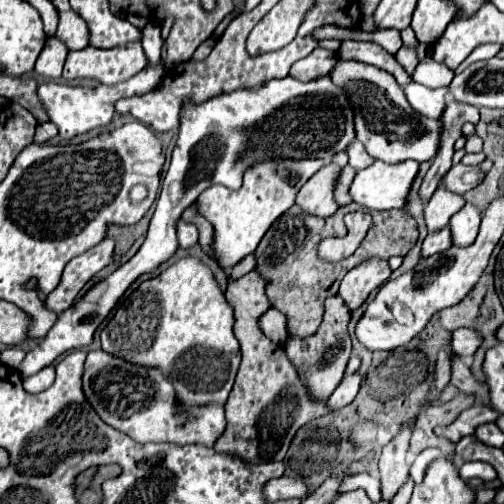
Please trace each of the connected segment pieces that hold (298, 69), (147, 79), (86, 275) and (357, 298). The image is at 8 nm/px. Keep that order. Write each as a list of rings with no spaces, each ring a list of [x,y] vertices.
[[[316,48],[308,58],[302,58],[298,60],[292,70],[290,70],[290,76],[296,78],[296,80],[314,80],[318,78],[320,74],[328,74],[334,64],[336,64],[336,52],[330,52],[330,50],[324,50],[324,48]]]
[[[160,62],[160,64],[148,64],[142,72],[138,72],[130,80],[124,80],[124,82],[112,84],[112,86],[100,84],[100,86],[92,88],[92,86],[68,86],[68,84],[58,84],[58,82],[42,82],[38,86],[38,96],[48,110],[50,122],[54,122],[60,130],[60,136],[68,140],[68,138],[84,134],[92,128],[106,126],[114,116],[116,100],[126,98],[126,96],[146,94],[148,90],[154,90],[160,84],[164,72],[166,72],[166,64]]]
[[[104,238],[94,248],[90,248],[84,254],[72,258],[62,272],[62,280],[60,280],[58,288],[52,294],[48,294],[46,308],[50,308],[56,314],[70,308],[74,298],[78,296],[78,292],[84,288],[84,284],[96,272],[100,272],[102,268],[106,268],[112,262],[114,246],[116,246],[116,242],[112,238]]]
[[[368,260],[368,262],[362,262],[358,268],[350,270],[342,278],[342,284],[338,290],[346,306],[350,310],[356,310],[374,288],[382,286],[390,278],[392,270],[388,268],[390,266],[386,260]]]

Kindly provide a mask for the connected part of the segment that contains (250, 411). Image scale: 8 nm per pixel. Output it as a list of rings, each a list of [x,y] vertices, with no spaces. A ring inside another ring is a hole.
[[[248,272],[246,276],[242,278],[236,278],[236,280],[228,280],[226,284],[226,298],[228,302],[232,302],[234,306],[234,312],[236,312],[236,324],[234,324],[234,332],[236,332],[236,338],[240,342],[240,350],[242,350],[242,364],[240,364],[240,370],[238,370],[238,376],[236,376],[236,384],[230,392],[230,398],[226,402],[226,420],[228,420],[228,426],[224,430],[224,434],[216,440],[214,444],[214,450],[216,452],[232,452],[232,454],[238,454],[242,460],[246,462],[254,462],[254,464],[260,464],[260,462],[272,462],[272,460],[284,460],[286,452],[288,452],[288,446],[292,444],[292,430],[294,430],[294,436],[296,432],[320,418],[320,416],[326,416],[330,412],[326,400],[316,400],[310,396],[308,392],[308,386],[300,380],[298,376],[298,370],[296,366],[288,360],[284,348],[282,348],[282,356],[278,354],[276,358],[276,350],[280,348],[280,344],[274,344],[270,338],[264,336],[264,332],[260,330],[258,326],[258,318],[270,308],[270,302],[266,298],[266,280],[256,272]]]

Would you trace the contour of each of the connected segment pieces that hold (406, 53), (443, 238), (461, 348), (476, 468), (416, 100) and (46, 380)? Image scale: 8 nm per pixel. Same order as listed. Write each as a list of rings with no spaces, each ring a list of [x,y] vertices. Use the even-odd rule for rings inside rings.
[[[402,46],[396,54],[396,60],[406,68],[408,74],[414,72],[414,64],[418,62],[418,54],[416,54],[416,48],[414,46]]]
[[[442,228],[438,232],[430,232],[426,236],[426,240],[422,242],[422,256],[432,256],[432,254],[438,254],[440,250],[446,250],[452,246],[452,234],[450,234],[450,228]]]
[[[460,328],[452,332],[452,348],[458,356],[474,356],[482,344],[482,334],[474,328]]]
[[[466,462],[466,464],[462,464],[462,468],[460,468],[460,476],[462,476],[464,480],[480,478],[480,480],[484,480],[484,482],[492,482],[492,480],[498,478],[496,470],[494,470],[492,464],[488,464],[488,462]]]
[[[410,82],[408,86],[404,86],[404,94],[408,98],[408,102],[412,104],[412,108],[428,118],[440,118],[446,106],[446,92],[448,88],[426,88],[422,84]]]
[[[48,366],[48,368],[40,370],[38,374],[34,374],[34,376],[26,378],[22,384],[24,384],[24,390],[26,390],[26,392],[36,394],[36,392],[46,390],[52,382],[54,382],[54,366]]]

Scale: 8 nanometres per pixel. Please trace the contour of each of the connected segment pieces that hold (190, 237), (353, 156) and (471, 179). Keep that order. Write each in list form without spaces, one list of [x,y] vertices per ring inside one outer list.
[[[178,220],[176,234],[178,234],[178,244],[180,244],[180,248],[190,248],[190,246],[198,244],[198,230],[196,230],[196,226],[190,224],[190,222]]]
[[[352,142],[350,146],[348,146],[348,154],[350,154],[350,166],[352,168],[356,168],[356,170],[362,170],[362,168],[366,168],[368,164],[372,164],[374,160],[370,158],[370,154],[366,152],[366,148],[364,148],[364,144],[362,142]]]
[[[456,164],[456,166],[452,166],[452,170],[448,170],[442,184],[448,186],[448,190],[452,190],[456,194],[466,194],[468,190],[482,184],[484,176],[486,176],[486,172],[480,166]]]

